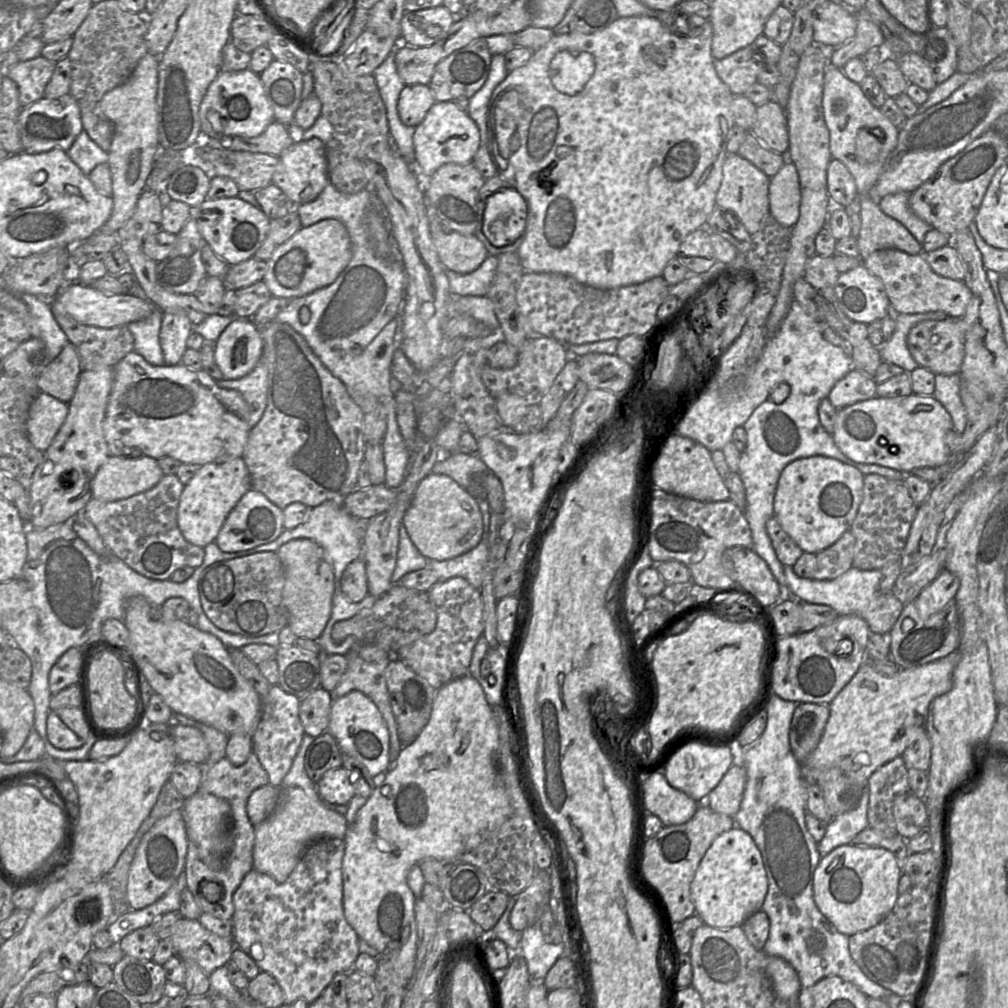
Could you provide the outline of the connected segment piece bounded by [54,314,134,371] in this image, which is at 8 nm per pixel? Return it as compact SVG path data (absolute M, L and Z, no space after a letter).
M54 314L54 317L68 342L76 349L80 358L81 371L96 371L107 366L115 367L134 350L134 337L127 326L100 328L80 324L68 315Z

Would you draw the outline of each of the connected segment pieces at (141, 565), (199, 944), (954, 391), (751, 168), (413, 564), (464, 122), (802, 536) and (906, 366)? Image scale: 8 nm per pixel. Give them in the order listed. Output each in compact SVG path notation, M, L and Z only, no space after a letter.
M176 474L163 475L150 490L126 499L103 502L91 498L83 509L111 553L147 578L168 580L182 567L199 567L204 548L188 543L177 524L177 509L184 484Z
M180 918L169 938L175 956L182 960L195 961L207 975L231 962L235 947L232 938L220 937L207 930L199 919Z
M936 374L934 397L951 415L952 430L963 434L967 424L967 414L960 397L960 384L960 374Z
M738 153L727 154L722 166L722 181L717 191L716 207L732 214L733 220L741 222L750 235L761 227L762 219L769 211L770 178Z
M402 525L399 526L399 542L396 558L396 565L391 576L391 584L398 583L400 579L407 573L425 568L427 558L420 554L407 531Z
M454 101L436 102L431 106L424 120L416 127L413 144L419 170L428 179L443 164L472 163L481 145L480 132L475 121Z
M810 456L795 459L780 474L773 517L803 552L822 551L850 529L862 501L863 479L864 475L858 469L834 458Z
M934 311L916 314L899 314L891 338L885 340L879 347L876 347L883 361L899 366L909 374L919 367L907 346L907 336L913 325L912 321L915 321L915 319L910 319L910 317L929 313L943 314L944 312Z

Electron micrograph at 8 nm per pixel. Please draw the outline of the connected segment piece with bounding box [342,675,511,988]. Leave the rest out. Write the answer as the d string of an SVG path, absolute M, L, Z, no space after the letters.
M462 676L454 679L436 690L432 711L428 723L416 739L403 745L394 764L380 777L380 786L376 787L366 803L359 809L355 820L348 825L344 837L345 851L342 860L343 882L343 911L346 921L357 933L358 937L365 940L376 949L377 961L390 962L392 969L398 977L398 985L406 988L411 980L416 960L417 951L417 925L415 920L414 905L416 898L407 884L407 875L412 866L418 865L424 858L434 858L442 862L457 860L458 857L469 849L473 849L496 831L510 816L511 806L508 802L501 775L495 767L495 753L498 749L498 726L494 719L492 707L488 704L481 685L471 676Z

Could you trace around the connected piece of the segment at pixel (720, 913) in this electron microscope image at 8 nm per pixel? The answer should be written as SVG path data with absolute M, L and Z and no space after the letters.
M736 824L714 839L699 863L690 888L695 914L705 925L719 929L742 926L752 914L761 911L767 891L762 855L753 838Z

